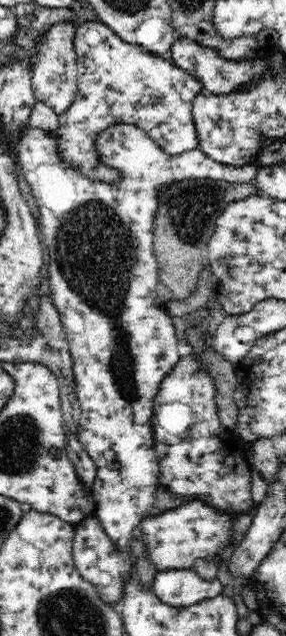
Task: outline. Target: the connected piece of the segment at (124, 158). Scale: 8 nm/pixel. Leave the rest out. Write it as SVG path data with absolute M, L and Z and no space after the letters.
M117 124L106 129L102 133L102 136L98 137L98 150L102 153L102 160L106 161L109 165L115 165L115 167L125 172L125 181L116 186L107 186L103 183L94 183L88 181L83 175L80 175L75 169L70 169L65 164L61 164L61 160L57 158L57 152L55 152L55 140L49 134L29 128L24 133L24 138L21 138L20 144L16 149L18 151L18 157L20 164L23 165L23 181L25 185L28 185L28 189L34 195L36 203L40 209L40 224L41 233L43 233L43 241L45 241L45 247L47 247L47 255L49 259L49 265L47 265L49 287L52 291L52 298L54 299L57 310L61 314L61 321L63 324L63 331L68 343L68 348L71 356L71 369L73 372L73 379L75 384L75 391L79 407L81 408L81 417L76 429L76 436L79 443L85 448L85 451L91 459L96 463L96 480L93 484L92 491L94 491L94 501L96 501L95 517L99 518L105 532L111 536L111 540L115 544L115 548L118 551L129 551L130 538L132 537L133 529L138 526L143 518L149 513L149 507L155 503L156 491L158 490L157 477L159 477L159 458L155 449L153 449L153 416L154 416L154 399L159 388L161 387L163 380L166 379L168 373L174 370L174 367L183 359L183 357L177 352L180 340L177 339L175 334L175 325L168 315L168 311L165 305L160 302L158 293L156 292L157 282L160 281L159 264L154 252L155 241L155 220L158 216L158 209L161 205L162 193L175 184L187 183L187 181L203 181L211 179L212 181L223 181L229 183L239 182L255 182L259 171L263 167L257 165L244 165L244 167L237 167L237 165L227 165L219 161L211 159L204 151L193 150L182 153L175 157L169 157L163 153L163 150L153 142L153 140L147 135L147 132L139 129L135 126Z

